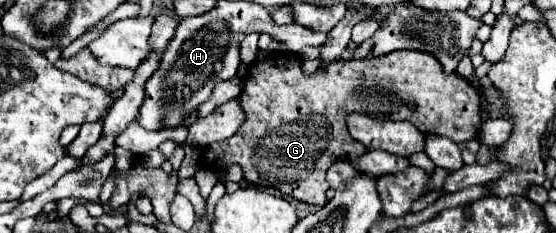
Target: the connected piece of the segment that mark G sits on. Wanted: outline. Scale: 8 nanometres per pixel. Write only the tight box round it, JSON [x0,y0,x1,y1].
[199,50,481,206]

